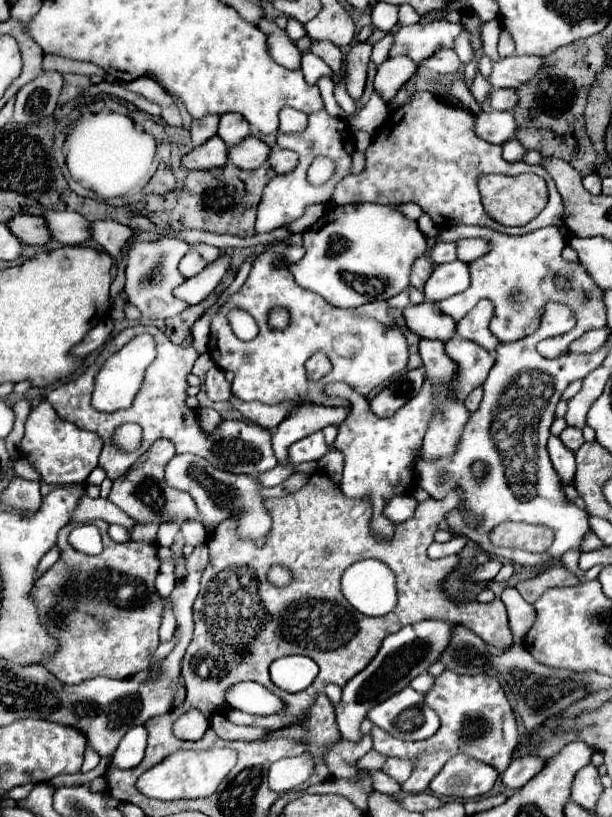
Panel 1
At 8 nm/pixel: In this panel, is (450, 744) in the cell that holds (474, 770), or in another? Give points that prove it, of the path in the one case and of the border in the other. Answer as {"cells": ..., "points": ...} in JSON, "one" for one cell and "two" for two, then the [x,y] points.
{"cells":"two","points":[[431,782],[440,773],[442,767],[451,758],[459,754],[464,754],[472,759],[482,761],[482,763],[487,763],[495,767],[499,774]]}

